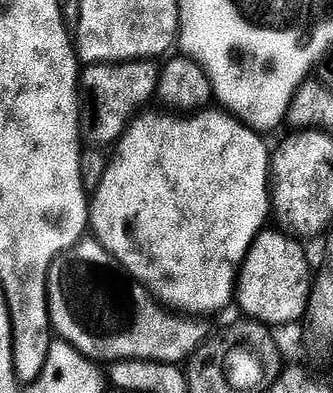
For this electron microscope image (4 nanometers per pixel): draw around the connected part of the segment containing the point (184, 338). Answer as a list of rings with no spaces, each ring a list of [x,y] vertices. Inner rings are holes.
[[[84,237],[68,251],[59,252],[55,261],[48,266],[48,312],[52,318],[53,332],[59,338],[61,335],[69,348],[77,347],[72,349],[81,356],[93,355],[96,359],[108,359],[107,361],[149,359],[155,363],[180,365],[210,335],[210,330],[200,317],[169,310],[143,283],[129,275],[95,237]]]

